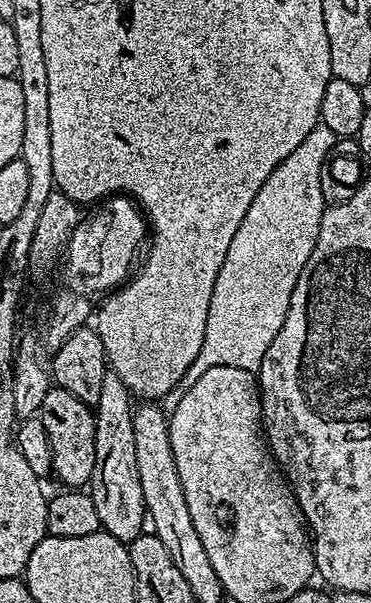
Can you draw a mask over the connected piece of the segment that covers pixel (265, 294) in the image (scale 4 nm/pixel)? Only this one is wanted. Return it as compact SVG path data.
M321 124L273 168L269 180L261 184L261 192L253 196L253 204L249 204L249 212L245 212L245 220L241 220L241 228L233 235L233 244L229 244L229 252L225 256L225 264L221 264L221 272L217 272L217 284L213 284L213 296L209 300L209 316L205 320L205 340L201 352L197 352L197 360L185 372L179 381L180 391L188 390L209 368L228 366L229 368L245 368L258 371L265 352L269 352L269 344L273 344L277 332L281 332L281 324L285 324L285 316L289 312L289 300L293 296L293 288L309 260L313 256L313 248L317 244L317 232L323 219L325 203L321 196L321 164L331 157L336 149L337 139L329 128Z

